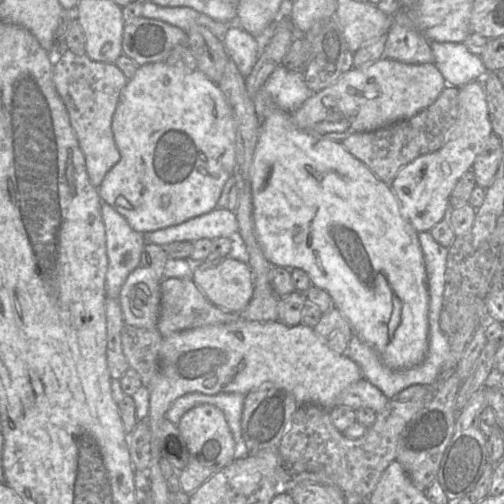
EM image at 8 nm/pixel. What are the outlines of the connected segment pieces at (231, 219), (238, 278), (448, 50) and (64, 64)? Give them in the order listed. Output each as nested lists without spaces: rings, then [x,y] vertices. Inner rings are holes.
[[[216,207],[214,210],[186,220],[185,222],[158,229],[147,235],[147,242],[161,246],[176,241],[191,241],[217,237],[230,238],[239,234],[239,226],[236,214],[227,208]]]
[[[229,256],[212,267],[193,264],[192,280],[212,304],[234,313],[249,304],[255,286],[248,264]]]
[[[430,42],[434,64],[447,85],[461,88],[469,82],[481,80],[488,70],[481,58],[472,54],[464,44]]]
[[[68,49],[59,53],[52,65],[52,79],[64,103],[71,127],[84,154],[92,185],[98,188],[107,172],[119,161],[111,122],[120,94],[128,79],[115,64],[91,60]]]

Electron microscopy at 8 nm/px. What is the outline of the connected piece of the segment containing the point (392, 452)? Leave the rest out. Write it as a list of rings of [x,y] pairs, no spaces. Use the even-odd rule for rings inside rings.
[[[435,382],[434,385],[426,386],[424,392],[408,401],[396,397],[389,399],[386,406],[377,412],[374,424],[357,439],[346,437],[333,425],[329,410],[315,404],[300,404],[278,447],[282,467],[291,476],[291,482],[311,481],[336,485],[344,493],[370,496],[386,468],[396,461],[397,444],[402,430],[413,416],[430,403],[436,385]]]

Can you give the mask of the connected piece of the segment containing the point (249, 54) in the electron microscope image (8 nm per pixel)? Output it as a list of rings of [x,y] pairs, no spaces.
[[[232,23],[229,25],[222,43],[241,75],[246,78],[251,73],[262,51],[256,38],[236,23]]]

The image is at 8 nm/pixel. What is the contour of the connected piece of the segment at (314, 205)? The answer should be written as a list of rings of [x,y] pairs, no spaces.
[[[274,109],[261,116],[260,130],[252,164],[253,214],[258,241],[267,260],[273,266],[299,268],[311,279],[312,286],[325,290],[336,307],[350,323],[354,335],[372,347],[382,362],[392,369],[405,369],[421,363],[427,353],[429,340],[429,293],[424,255],[418,232],[401,215],[397,198],[390,187],[380,180],[365,164],[355,158],[341,142],[318,139],[299,129],[291,113]]]

